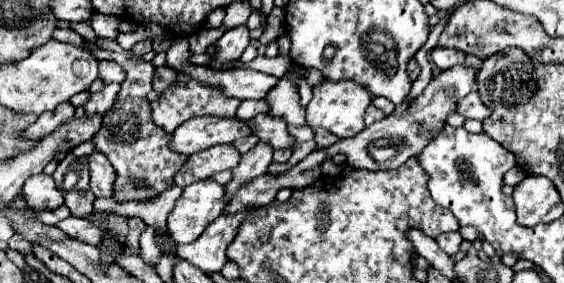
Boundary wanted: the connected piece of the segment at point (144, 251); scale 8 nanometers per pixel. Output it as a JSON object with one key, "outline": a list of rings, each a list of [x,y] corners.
{"outline":[[[146,226],[140,236],[140,251],[141,258],[145,263],[155,266],[162,256],[161,249],[154,240],[154,229],[151,226]]]}

